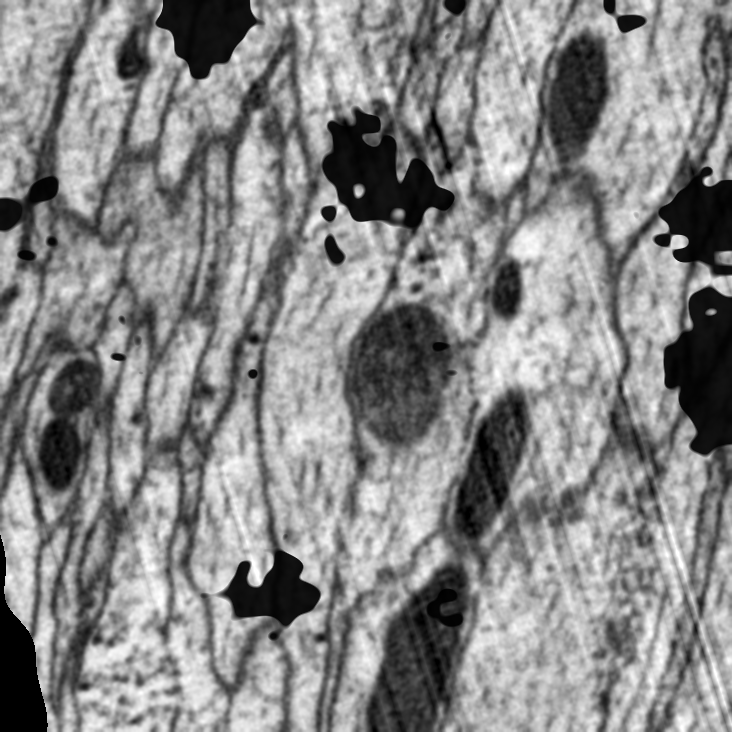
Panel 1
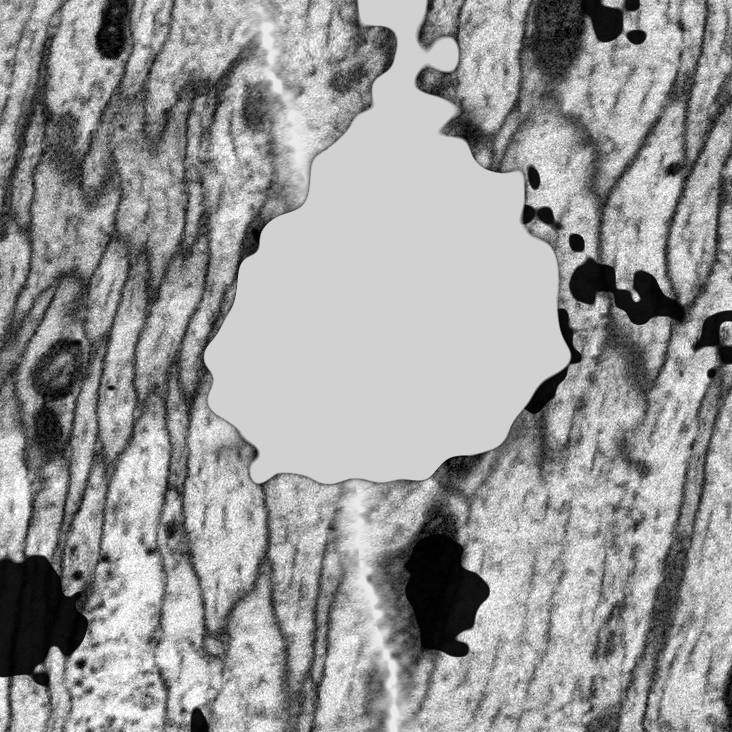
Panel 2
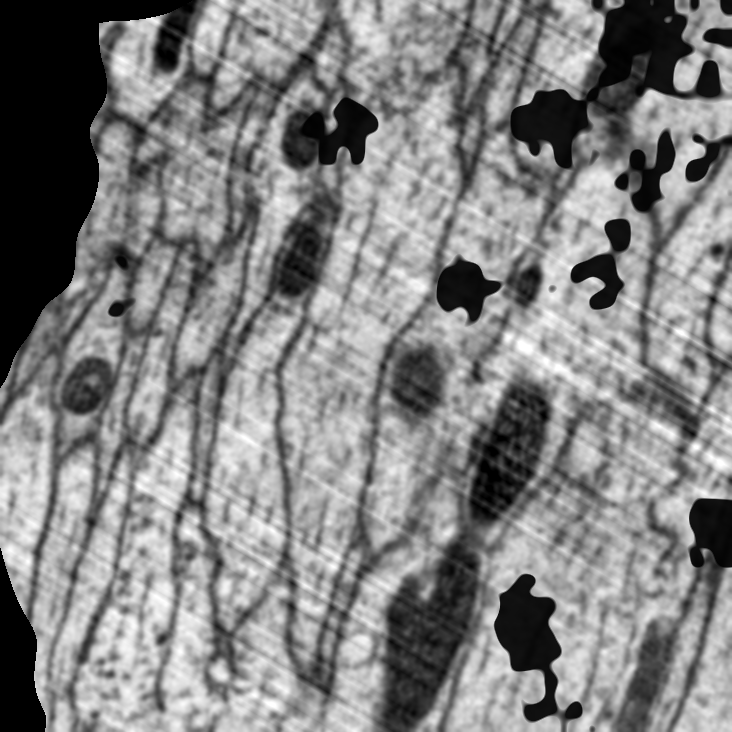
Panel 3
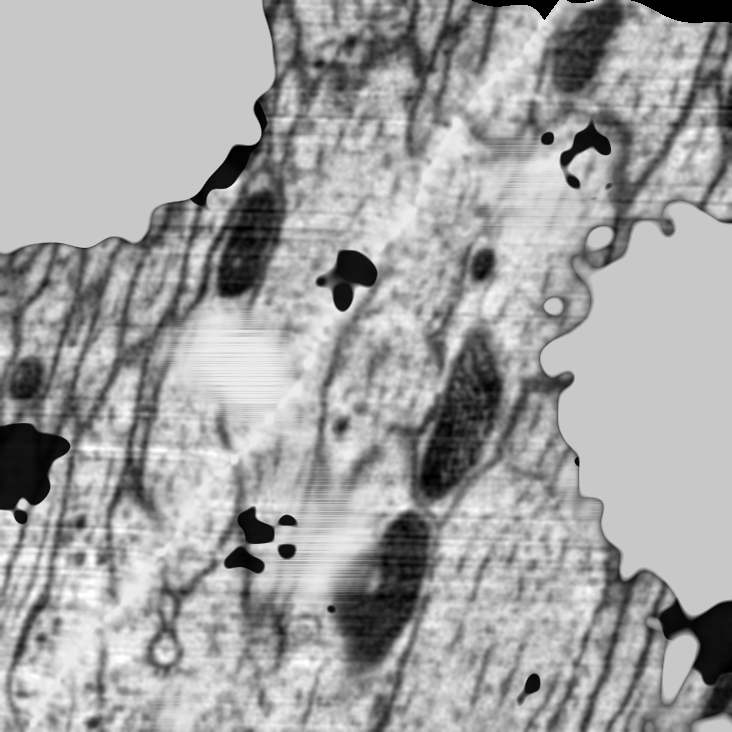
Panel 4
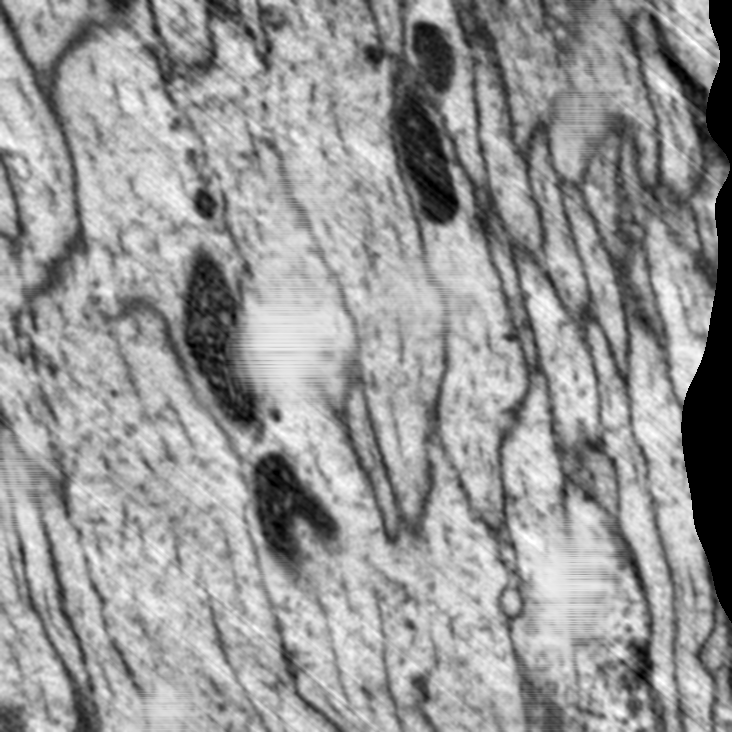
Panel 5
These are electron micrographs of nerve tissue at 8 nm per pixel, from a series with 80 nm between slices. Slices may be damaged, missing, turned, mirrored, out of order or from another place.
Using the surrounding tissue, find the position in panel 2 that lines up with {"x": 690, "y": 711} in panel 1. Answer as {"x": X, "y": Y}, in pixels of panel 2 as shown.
{"x": 678, "y": 665}

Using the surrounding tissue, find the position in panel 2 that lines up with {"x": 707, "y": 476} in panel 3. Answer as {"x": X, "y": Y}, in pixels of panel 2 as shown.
{"x": 681, "y": 396}

